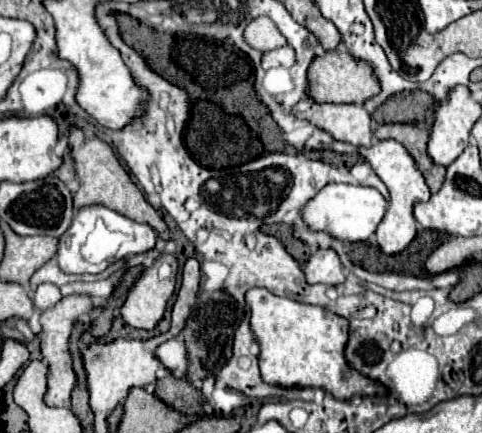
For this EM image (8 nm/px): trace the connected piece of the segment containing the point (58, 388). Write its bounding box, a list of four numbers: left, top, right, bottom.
[41,295,93,407]

